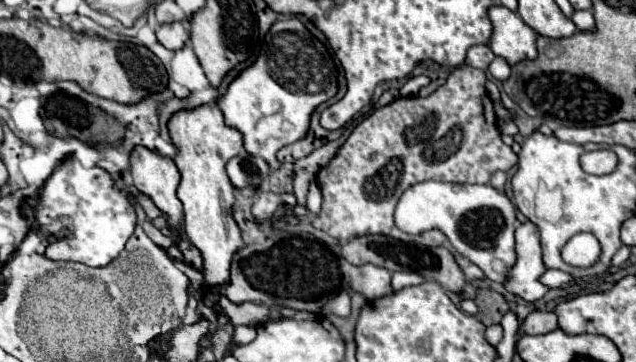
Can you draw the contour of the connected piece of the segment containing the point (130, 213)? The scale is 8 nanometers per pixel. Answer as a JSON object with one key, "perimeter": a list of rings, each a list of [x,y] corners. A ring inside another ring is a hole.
{"perimeter":[[[64,160],[64,164],[40,186],[34,198],[22,200],[20,214],[26,218],[30,232],[34,234],[46,232],[48,226],[58,218],[70,218],[70,234],[54,238],[46,246],[44,256],[50,260],[72,260],[100,268],[114,260],[126,246],[126,240],[134,234],[136,210],[132,200],[134,196],[128,190],[120,190],[104,168],[84,168],[78,160]]]}

